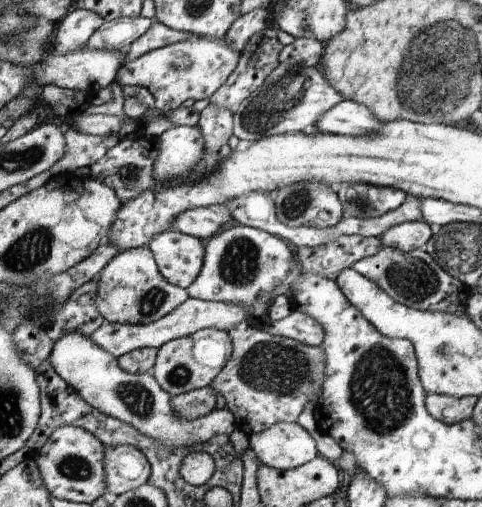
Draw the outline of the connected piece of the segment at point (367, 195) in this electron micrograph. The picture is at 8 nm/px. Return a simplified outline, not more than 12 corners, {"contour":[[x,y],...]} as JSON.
{"contour":[[348,182],[337,190],[346,216],[377,218],[401,208],[398,188]]}

